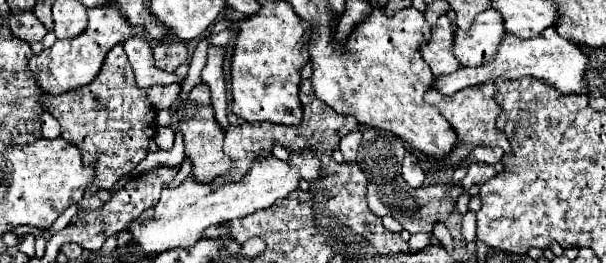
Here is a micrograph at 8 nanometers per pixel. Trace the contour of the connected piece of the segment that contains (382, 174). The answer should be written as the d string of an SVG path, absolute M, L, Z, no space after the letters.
M381 129L363 131L363 139L361 139L361 145L357 151L357 165L363 169L363 173L369 179L369 187L367 187L369 209L379 217L383 217L383 215L395 217L403 225L403 229L407 229L409 233L431 233L439 221L441 223L447 221L457 199L463 193L467 193L471 185L483 185L485 181L489 181L491 177L497 175L497 171L491 165L473 163L469 167L467 177L461 183L437 183L437 185L413 189L403 181L401 171L399 171L399 163L401 163L403 155L405 155L405 145L401 143L401 139L397 135L381 131Z

